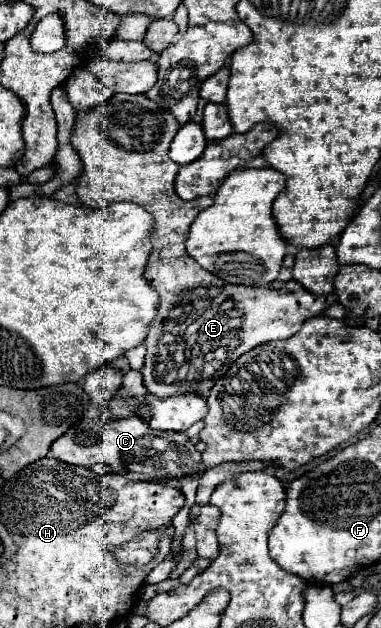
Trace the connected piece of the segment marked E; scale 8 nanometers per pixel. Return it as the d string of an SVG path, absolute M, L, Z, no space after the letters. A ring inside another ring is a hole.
M114 95L108 103L92 109L86 113L86 117L78 117L74 131L72 131L72 145L76 153L82 159L84 173L78 177L78 199L90 208L105 208L116 201L130 201L136 205L142 205L146 211L150 211L156 219L156 231L154 231L154 249L150 253L148 265L146 265L146 279L160 295L160 309L158 309L158 321L154 321L150 327L150 333L146 337L146 363L142 369L144 385L146 389L160 397L174 397L182 393L196 393L200 397L208 397L210 389L214 387L212 381L222 377L230 365L244 355L246 351L258 347L260 343L268 343L274 339L288 339L302 323L310 317L320 315L328 305L336 303L336 295L312 295L308 293L298 281L288 281L280 289L270 287L240 287L230 285L216 275L202 269L188 253L186 253L186 233L196 219L196 215L210 207L214 203L212 197L200 197L194 201L182 201L174 191L174 177L178 171L178 165L170 161L168 147L174 139L180 125L176 119L164 111L152 105L146 95Z

